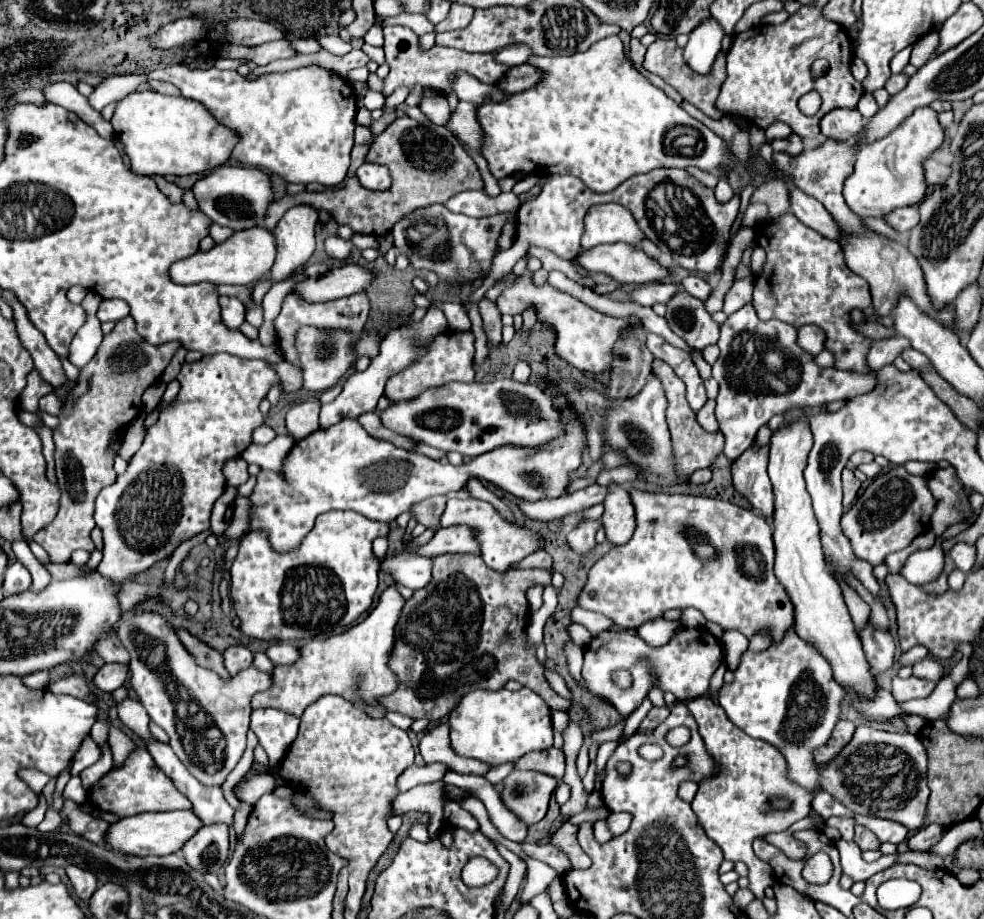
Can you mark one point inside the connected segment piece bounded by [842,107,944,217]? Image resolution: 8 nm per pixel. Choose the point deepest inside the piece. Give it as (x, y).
(887, 174)

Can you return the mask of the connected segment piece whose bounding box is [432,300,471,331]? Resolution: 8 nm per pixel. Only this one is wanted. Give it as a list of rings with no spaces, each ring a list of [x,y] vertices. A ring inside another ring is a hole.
[[[432,301],[432,305],[443,308],[448,324],[455,331],[469,331],[471,329],[471,321],[466,314],[461,303]]]

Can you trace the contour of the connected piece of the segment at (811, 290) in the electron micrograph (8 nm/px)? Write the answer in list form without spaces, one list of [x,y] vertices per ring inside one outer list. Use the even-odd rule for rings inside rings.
[[[794,215],[780,219],[780,225],[766,225],[756,243],[766,251],[764,273],[756,277],[752,305],[762,321],[780,319],[800,328],[814,323],[826,331],[826,349],[836,357],[838,369],[866,373],[866,353],[870,339],[850,327],[850,309],[870,307],[868,283],[846,267],[838,243],[824,239],[814,229],[802,225]]]

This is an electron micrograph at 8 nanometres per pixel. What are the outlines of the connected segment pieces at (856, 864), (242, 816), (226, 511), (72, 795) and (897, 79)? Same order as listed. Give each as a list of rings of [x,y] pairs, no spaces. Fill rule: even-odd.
[[[844,839],[836,841],[836,847],[840,854],[840,863],[844,875],[851,877],[854,882],[866,881],[870,875],[890,867],[896,863],[896,855],[884,855],[876,863],[866,863],[860,857],[860,849],[856,843],[848,843]]]
[[[240,799],[240,807],[238,807],[236,813],[234,813],[234,831],[236,831],[236,835],[242,833],[244,825],[246,825],[246,817],[248,817],[248,813],[250,813],[250,805],[248,805],[246,801]]]
[[[228,487],[222,497],[214,503],[214,509],[212,509],[212,533],[220,535],[232,521],[234,517],[234,499],[236,499],[236,489],[234,487]]]
[[[72,777],[64,789],[64,799],[72,799],[76,803],[82,803],[86,799],[86,791],[80,783],[80,777]]]
[[[892,75],[888,81],[886,81],[886,85],[884,85],[884,89],[890,93],[890,95],[894,95],[894,93],[898,93],[898,91],[902,91],[906,85],[904,85],[904,79],[908,79],[906,75]]]

